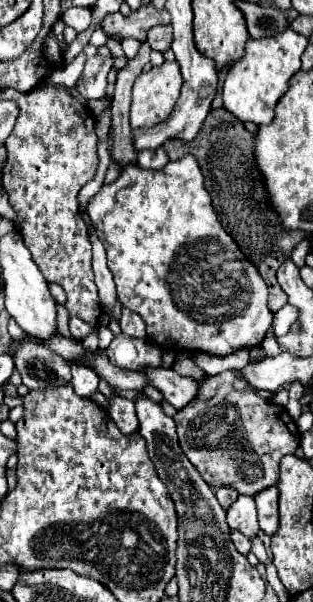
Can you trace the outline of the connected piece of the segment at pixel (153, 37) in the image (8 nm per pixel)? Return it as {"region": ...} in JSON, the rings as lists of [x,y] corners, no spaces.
{"region":[[[167,24],[167,26],[157,26],[157,28],[149,30],[147,42],[149,42],[151,48],[157,50],[157,52],[169,50],[169,48],[171,48],[171,42],[173,42],[173,30],[171,30],[171,26]]]}

